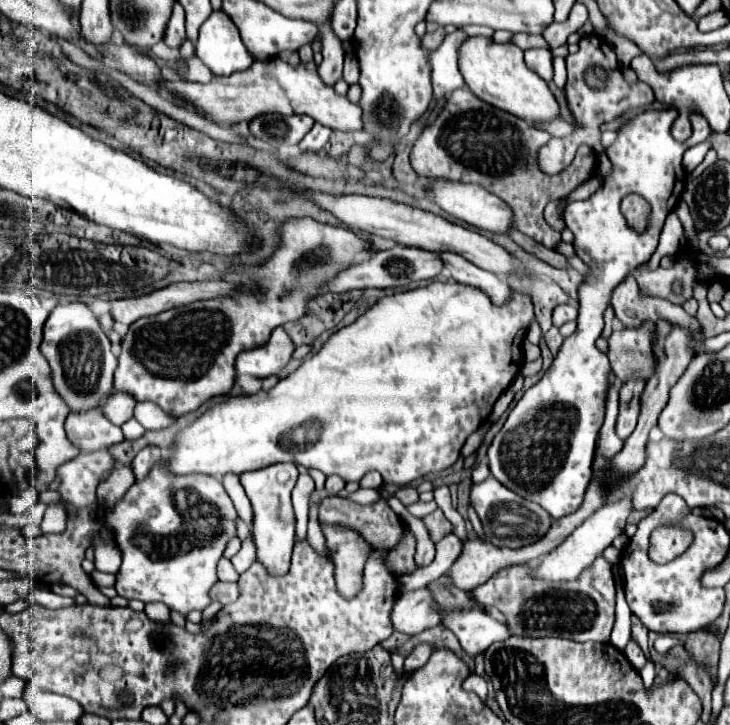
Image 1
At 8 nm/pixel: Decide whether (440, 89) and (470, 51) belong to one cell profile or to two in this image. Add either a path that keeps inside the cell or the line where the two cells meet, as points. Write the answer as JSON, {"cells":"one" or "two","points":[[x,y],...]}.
{"cells":"two","points":[[466,87],[465,80],[459,71],[458,58],[461,43],[464,43],[464,40],[468,39],[468,37]]}

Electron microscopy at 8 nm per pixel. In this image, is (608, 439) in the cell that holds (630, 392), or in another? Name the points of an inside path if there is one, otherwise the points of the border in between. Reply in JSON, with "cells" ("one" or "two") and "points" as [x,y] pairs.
{"cells":"two","points":[[619,387],[617,398],[618,415],[615,423],[615,433],[617,433],[617,437],[619,437],[619,439],[622,439],[624,442]]}

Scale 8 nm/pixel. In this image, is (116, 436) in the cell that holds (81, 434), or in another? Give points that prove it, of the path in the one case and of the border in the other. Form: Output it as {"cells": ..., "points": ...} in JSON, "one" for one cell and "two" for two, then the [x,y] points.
{"cells":"one","points":[[89,429],[98,434]]}

